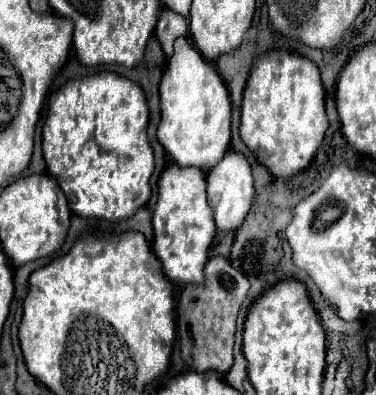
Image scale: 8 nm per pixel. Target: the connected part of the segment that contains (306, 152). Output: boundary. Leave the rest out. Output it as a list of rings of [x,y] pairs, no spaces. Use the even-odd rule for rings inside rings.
[[[270,50],[256,58],[252,64],[244,100],[242,100],[242,116],[240,116],[240,136],[244,144],[256,154],[258,162],[270,170],[276,178],[292,178],[306,170],[324,140],[328,130],[328,118],[324,108],[324,86],[320,82],[318,66],[300,54],[288,50]]]

